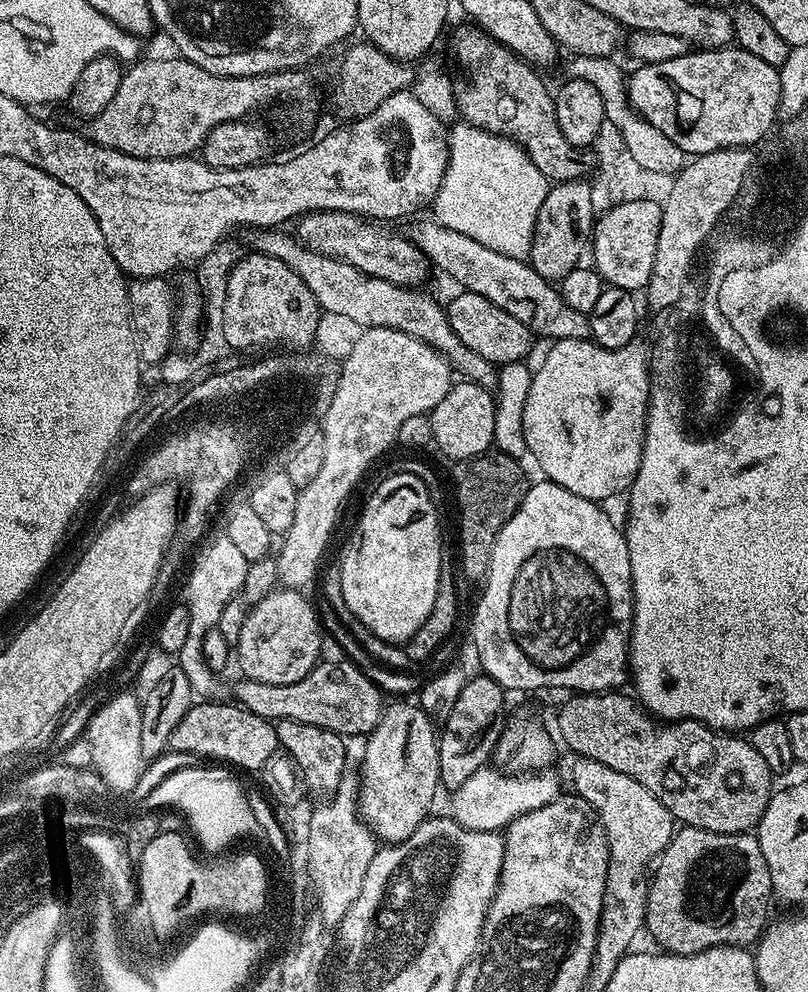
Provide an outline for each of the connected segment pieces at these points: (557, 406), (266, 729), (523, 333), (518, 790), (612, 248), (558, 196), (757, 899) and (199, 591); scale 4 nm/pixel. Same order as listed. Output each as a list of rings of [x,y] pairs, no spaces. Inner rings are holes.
[[[573,338],[557,340],[553,347],[544,356],[544,361],[532,373],[530,382],[530,398],[526,398],[526,410],[524,411],[524,437],[526,446],[538,458],[538,469],[547,479],[553,480],[558,486],[570,490],[570,494],[578,494],[587,500],[605,502],[611,496],[627,493],[631,489],[634,478],[638,474],[638,466],[642,462],[642,450],[644,449],[644,427],[648,417],[648,390],[649,390],[649,345],[644,345],[643,339],[637,338],[630,341],[624,348],[601,348],[588,338]]]
[[[196,702],[191,710],[174,726],[174,734],[168,739],[169,749],[176,752],[193,752],[196,756],[209,756],[212,760],[225,760],[240,768],[263,768],[270,757],[277,755],[276,729],[269,721],[258,718],[250,710],[235,702]]]
[[[465,290],[459,294],[461,296],[454,297],[446,304],[454,334],[458,334],[458,338],[462,338],[462,342],[466,342],[466,346],[470,346],[474,354],[482,354],[482,358],[486,358],[491,364],[503,366],[523,361],[524,355],[532,348],[532,340],[534,341],[531,329],[480,294]]]
[[[483,766],[451,793],[451,819],[463,828],[479,832],[500,832],[507,829],[522,814],[530,814],[530,810],[542,810],[542,806],[550,806],[550,802],[561,796],[560,780],[554,773],[555,771],[545,770],[509,774],[495,766]]]
[[[626,201],[617,203],[616,209],[608,216],[604,224],[604,233],[600,236],[600,252],[604,257],[598,263],[598,271],[605,285],[629,290],[647,289],[650,274],[654,270],[654,254],[658,254],[658,230],[662,226],[662,207],[650,201]]]
[[[581,178],[553,183],[542,202],[542,210],[538,210],[532,249],[528,251],[527,259],[543,279],[558,282],[581,263],[580,255],[592,236],[592,219],[596,216],[596,208],[592,205],[592,188],[586,181]]]
[[[684,826],[660,853],[651,873],[646,932],[664,947],[661,949],[665,953],[673,956],[693,956],[707,948],[721,948],[724,944],[748,946],[751,940],[761,939],[760,927],[768,920],[768,903],[771,900],[774,900],[774,893],[770,870],[766,866],[766,858],[762,858],[762,846],[755,835],[747,832],[718,834],[705,828]]]
[[[220,534],[217,540],[212,540],[196,556],[192,569],[188,572],[188,581],[184,584],[183,607],[188,609],[188,633],[186,642],[178,649],[179,667],[182,674],[190,682],[190,690],[196,698],[216,698],[220,692],[221,677],[210,670],[202,662],[197,662],[202,657],[202,642],[210,630],[216,628],[218,618],[222,618],[222,610],[232,600],[237,599],[244,591],[246,574],[248,573],[249,560],[242,558],[242,553],[234,547],[234,542],[226,534]]]

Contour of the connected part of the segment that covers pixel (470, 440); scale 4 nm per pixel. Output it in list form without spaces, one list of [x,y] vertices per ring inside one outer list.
[[[471,382],[453,383],[452,389],[430,413],[430,436],[436,439],[440,452],[452,462],[469,460],[493,447],[496,402],[487,388]]]

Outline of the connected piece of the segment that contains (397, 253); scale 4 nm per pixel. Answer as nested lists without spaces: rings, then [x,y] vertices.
[[[311,212],[299,219],[297,223],[298,230],[296,236],[301,244],[305,247],[314,249],[323,256],[334,257],[336,260],[344,261],[354,266],[362,273],[368,276],[382,278],[391,284],[398,284],[404,287],[419,287],[428,276],[430,271],[430,263],[422,250],[405,235],[398,236],[390,232],[386,232],[379,225],[346,212]]]

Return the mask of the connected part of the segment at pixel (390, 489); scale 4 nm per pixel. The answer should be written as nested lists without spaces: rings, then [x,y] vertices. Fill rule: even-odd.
[[[393,471],[393,476],[388,476],[372,492],[372,497],[364,504],[364,513],[360,516],[360,545],[356,548],[356,553],[352,556],[352,561],[342,567],[342,595],[346,606],[379,639],[386,640],[392,644],[403,645],[430,618],[430,610],[434,610],[434,598],[438,598],[438,578],[440,577],[440,568],[445,564],[445,557],[440,557],[440,530],[442,534],[442,524],[440,528],[440,516],[438,506],[431,500],[431,494],[422,482],[422,478],[415,477],[412,473],[402,473]]]

